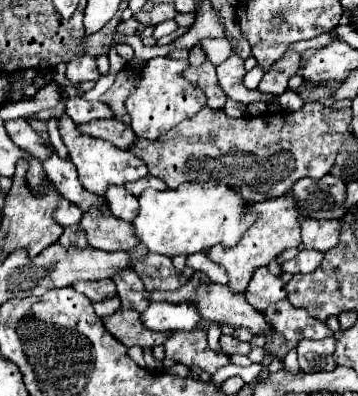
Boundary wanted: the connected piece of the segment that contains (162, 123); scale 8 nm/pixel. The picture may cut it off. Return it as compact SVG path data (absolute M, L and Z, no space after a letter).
M153 57L147 61L147 65L141 71L139 83L135 85L135 91L131 91L125 103L125 109L131 117L131 127L137 137L157 139L167 129L195 115L205 105L203 91L195 89L181 75L187 67L189 67L189 61L177 61L177 59L167 59L167 57Z

